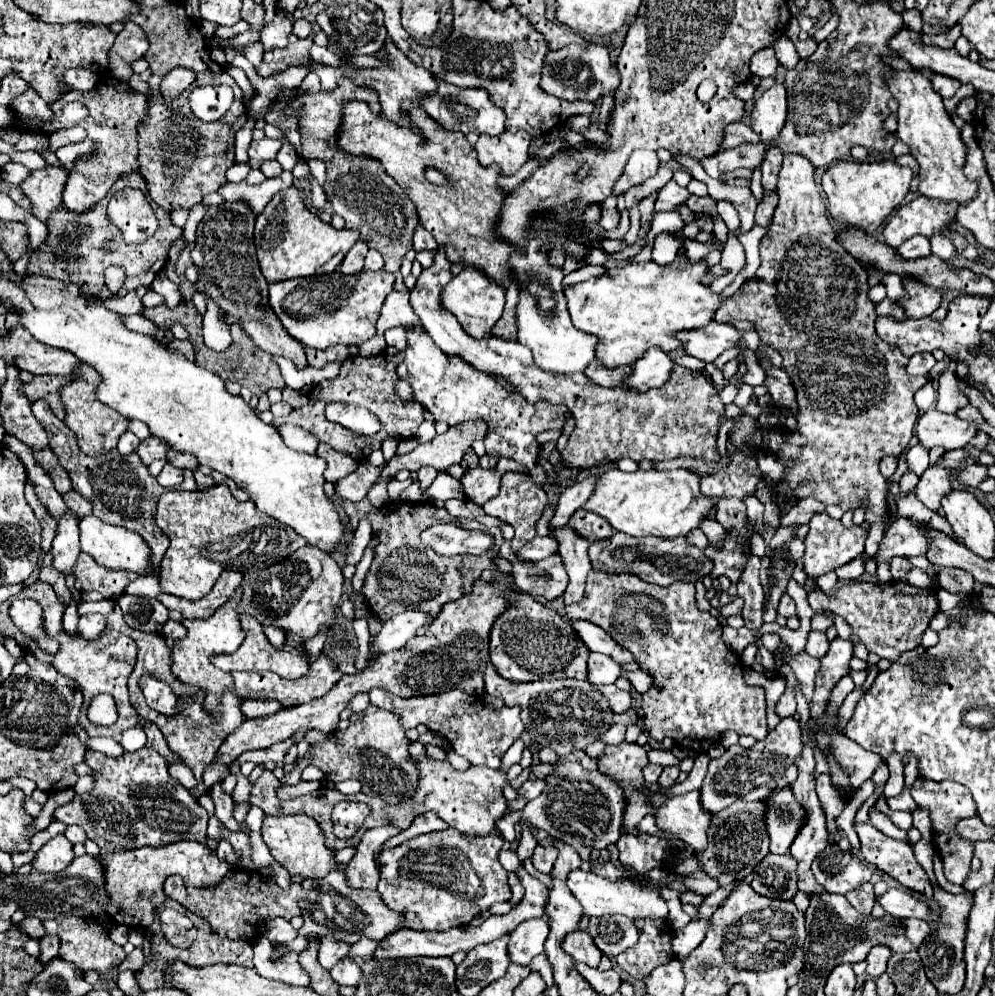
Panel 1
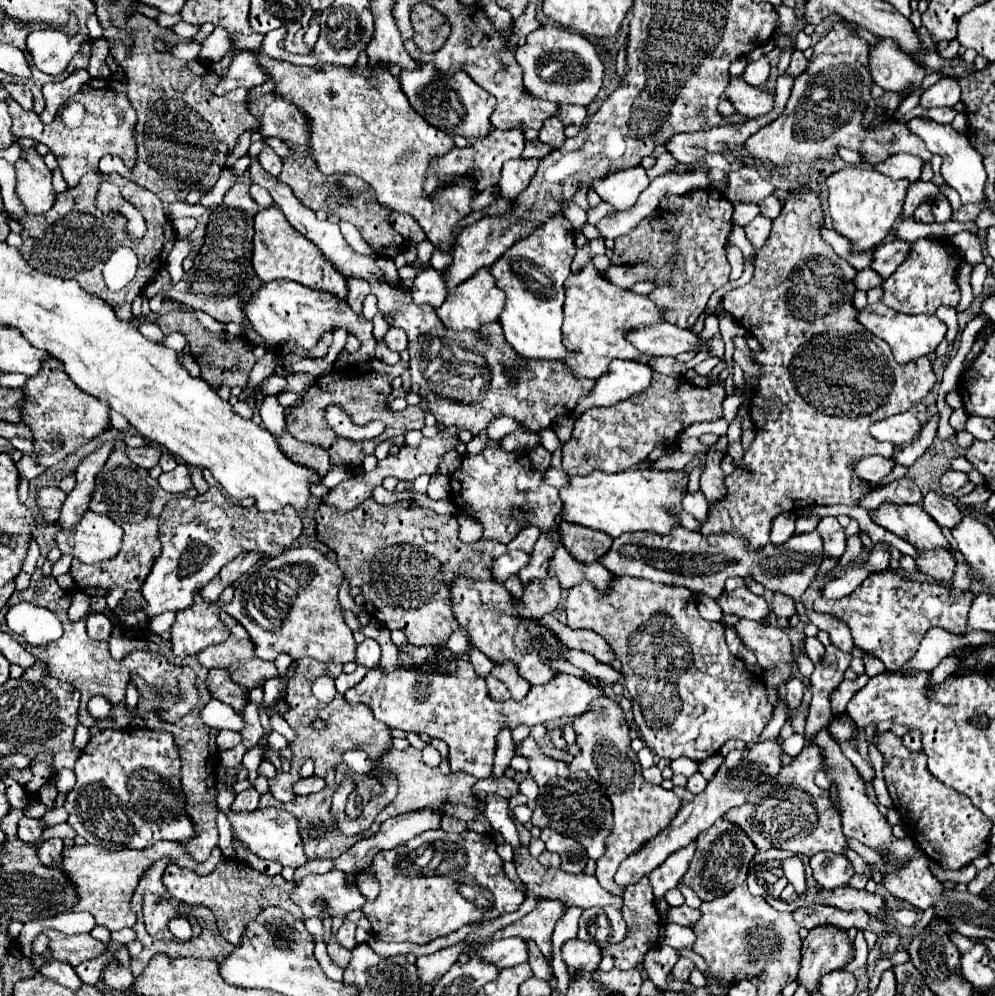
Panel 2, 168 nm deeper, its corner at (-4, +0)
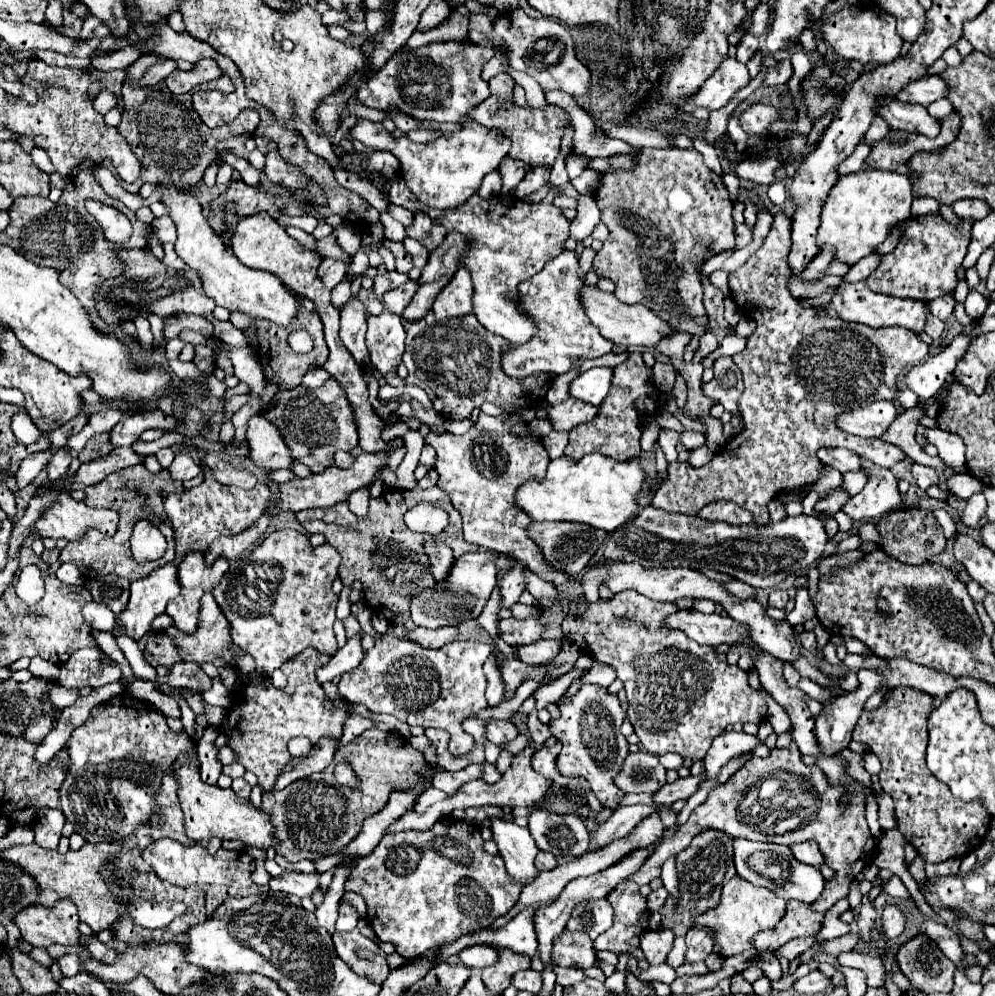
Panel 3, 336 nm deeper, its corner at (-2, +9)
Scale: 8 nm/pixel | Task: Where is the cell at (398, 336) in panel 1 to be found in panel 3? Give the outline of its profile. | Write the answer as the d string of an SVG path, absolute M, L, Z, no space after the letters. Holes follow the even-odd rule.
M384 311L378 317L368 317L366 345L372 363L382 375L398 369L398 365L402 363L404 339L406 331L398 315Z

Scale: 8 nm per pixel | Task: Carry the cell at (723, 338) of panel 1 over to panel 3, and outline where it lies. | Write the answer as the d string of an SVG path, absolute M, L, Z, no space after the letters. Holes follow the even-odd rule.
M584 285L580 289L580 303L582 303L586 315L592 319L592 323L600 329L600 335L622 347L630 347L630 345L654 347L662 337L672 333L672 329L668 329L668 323L664 323L660 317L656 317L652 311L648 311L648 307L628 305L628 303L620 301L614 293L606 293L598 287Z

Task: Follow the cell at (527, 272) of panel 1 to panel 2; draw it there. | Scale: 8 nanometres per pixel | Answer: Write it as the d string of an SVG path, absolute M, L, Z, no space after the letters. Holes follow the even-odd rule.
M554 216L544 226L534 230L528 238L516 242L506 250L490 272L498 288L506 292L506 308L500 324L504 338L516 354L532 360L566 360L570 352L562 342L562 314L564 314L564 280L570 276L570 262L576 254L574 230L566 216Z

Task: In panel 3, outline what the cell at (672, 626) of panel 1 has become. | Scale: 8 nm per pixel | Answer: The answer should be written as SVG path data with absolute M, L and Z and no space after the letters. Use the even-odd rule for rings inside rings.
M622 591L620 595L614 595L614 599L610 601L592 603L580 619L574 617L574 609L576 603L572 605L572 613L564 617L564 637L576 643L582 653L616 669L618 679L624 683L626 689L630 723L640 739L640 745L648 753L664 755L668 751L674 751L682 757L698 761L706 757L710 743L720 733L724 733L728 725L748 721L762 723L766 719L766 701L748 685L746 671L742 671L736 665L728 665L724 655L714 653L708 645L692 643L692 639L680 635L680 631L656 631L656 627L660 627L660 623L664 621L664 615L678 611L674 603L656 603L652 599L644 599L644 595L640 595L638 591ZM620 617L632 619L632 625L622 627L622 623L618 621Z

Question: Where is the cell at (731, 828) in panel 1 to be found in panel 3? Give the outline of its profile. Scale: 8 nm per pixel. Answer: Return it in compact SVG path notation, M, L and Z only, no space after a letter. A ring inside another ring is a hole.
M704 831L696 835L692 843L678 855L676 871L682 903L678 903L678 899L668 897L664 907L660 909L660 915L662 915L662 929L670 929L674 931L676 937L680 937L686 935L686 931L694 925L698 915L706 913L708 909L714 909L720 903L720 889L722 889L720 883L736 875L732 863L732 837L724 835L722 831Z

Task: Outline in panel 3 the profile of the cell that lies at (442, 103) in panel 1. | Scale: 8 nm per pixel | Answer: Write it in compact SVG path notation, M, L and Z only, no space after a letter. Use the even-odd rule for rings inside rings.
M470 41L428 43L426 47L418 49L404 45L378 73L360 85L362 91L358 91L356 97L372 109L390 111L394 107L396 111L414 119L460 123L460 119L466 117L472 107L490 95L488 83L482 81L480 71L492 55L492 49L474 45Z

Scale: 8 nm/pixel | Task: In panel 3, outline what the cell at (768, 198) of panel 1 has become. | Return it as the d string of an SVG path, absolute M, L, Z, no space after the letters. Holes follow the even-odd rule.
M744 223L736 227L736 245L732 247L732 251L738 251L742 247L746 247L752 241L752 229L748 229Z

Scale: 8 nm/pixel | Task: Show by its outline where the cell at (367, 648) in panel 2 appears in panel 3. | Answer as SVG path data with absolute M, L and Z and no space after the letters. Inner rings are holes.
M354 635L336 655L332 655L332 659L326 665L316 669L316 681L322 685L322 683L332 681L334 677L342 675L344 671L352 671L352 667L356 667L356 663L360 663L360 655L364 655L362 637Z

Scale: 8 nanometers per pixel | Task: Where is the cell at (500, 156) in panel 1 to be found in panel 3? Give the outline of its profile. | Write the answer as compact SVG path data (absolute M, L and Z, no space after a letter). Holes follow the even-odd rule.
M464 117L460 125L462 129L456 133L442 133L434 141L414 143L406 135L394 137L382 123L358 119L354 129L348 131L348 141L360 141L376 151L392 153L400 161L402 179L422 205L432 209L454 209L460 203L466 203L466 199L480 189L484 175L496 171L510 149L508 139L502 137L500 131L492 131L476 123L472 117Z

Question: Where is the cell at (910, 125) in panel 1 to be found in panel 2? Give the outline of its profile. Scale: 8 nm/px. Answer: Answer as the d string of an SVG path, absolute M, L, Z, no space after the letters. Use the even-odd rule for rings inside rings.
M880 40L878 46L870 50L870 72L878 86L902 98L916 94L926 76L926 70L906 56L892 40Z

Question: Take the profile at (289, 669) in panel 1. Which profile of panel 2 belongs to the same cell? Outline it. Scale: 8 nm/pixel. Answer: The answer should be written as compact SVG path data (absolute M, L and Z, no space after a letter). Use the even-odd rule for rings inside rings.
M222 612L222 622L230 628L230 640L204 648L196 658L206 668L226 668L234 680L246 684L246 688L254 688L256 684L266 682L278 674L274 662L260 660L256 656L256 646L248 632L234 620L230 614Z

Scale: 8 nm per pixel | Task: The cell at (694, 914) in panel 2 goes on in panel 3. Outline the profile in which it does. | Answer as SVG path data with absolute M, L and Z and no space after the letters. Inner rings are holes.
M664 887L652 891L652 893L646 897L646 901L648 901L648 909L650 909L650 911L660 911L662 905L664 905L664 901L666 901L666 897L668 897L668 891L666 891Z

